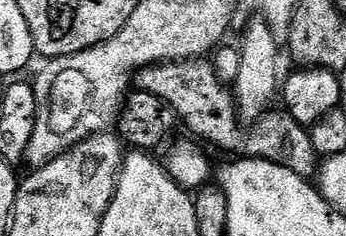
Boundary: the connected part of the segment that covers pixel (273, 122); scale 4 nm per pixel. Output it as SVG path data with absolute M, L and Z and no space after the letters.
M207 60L189 62L159 62L156 66L147 66L133 79L134 85L145 92L153 92L173 108L180 123L188 126L196 139L208 142L219 150L228 150L231 156L242 156L247 160L263 158L266 162L281 164L289 172L311 180L321 169L321 159L313 148L313 140L308 127L297 124L285 112L268 112L254 123L252 130L239 126L239 108L235 104L235 95L223 87L219 74L207 63Z

